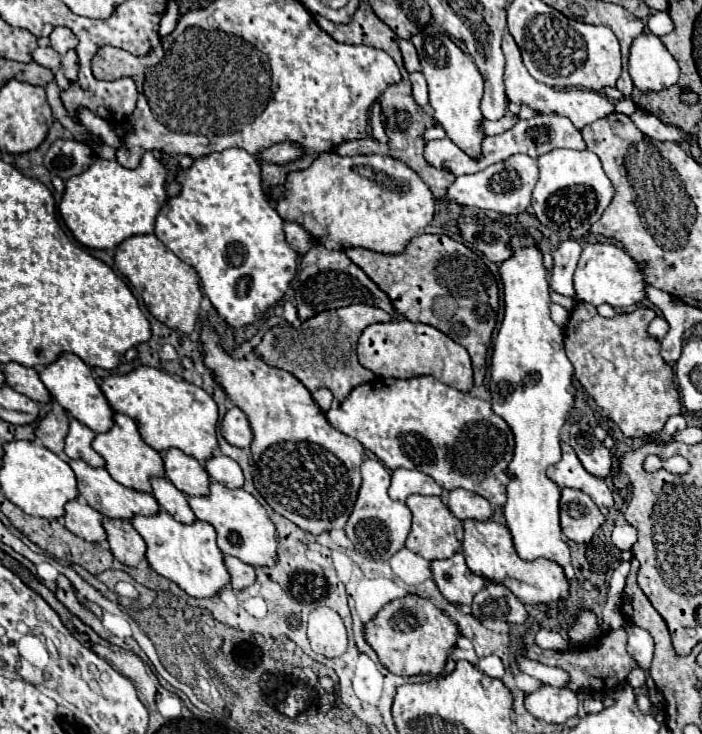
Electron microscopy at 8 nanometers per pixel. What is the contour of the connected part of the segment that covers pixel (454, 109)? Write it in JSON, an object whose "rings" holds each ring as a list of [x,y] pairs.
{"rings":[[[429,23],[425,25],[425,29],[415,33],[411,37],[411,43],[419,53],[419,61],[423,67],[421,71],[429,85],[429,103],[435,109],[435,119],[455,145],[459,145],[471,157],[479,157],[479,147],[485,137],[479,127],[483,121],[479,109],[479,101],[483,97],[483,79],[473,59],[463,53],[435,23]]]}

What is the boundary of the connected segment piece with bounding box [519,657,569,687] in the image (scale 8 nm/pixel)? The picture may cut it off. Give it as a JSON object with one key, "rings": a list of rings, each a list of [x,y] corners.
{"rings":[[[519,657],[519,669],[529,673],[531,677],[539,679],[541,683],[553,685],[553,687],[565,687],[567,681],[569,681],[569,675],[563,669],[559,669],[559,667],[547,667],[547,665],[541,665],[541,663],[531,661],[527,657]]]}

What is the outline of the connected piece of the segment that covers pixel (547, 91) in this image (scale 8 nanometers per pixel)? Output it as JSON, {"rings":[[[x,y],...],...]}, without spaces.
{"rings":[[[509,33],[503,35],[503,53],[505,53],[505,95],[509,101],[513,103],[525,103],[525,105],[531,105],[533,109],[537,109],[537,113],[559,113],[559,115],[567,115],[573,125],[577,129],[583,129],[587,123],[593,123],[609,113],[613,113],[613,103],[603,97],[601,93],[595,93],[595,91],[587,91],[587,89],[579,89],[579,87],[571,87],[571,89],[553,89],[549,85],[543,85],[539,81],[535,81],[529,71],[525,69],[523,61],[521,61],[521,53],[519,53],[519,47],[517,43],[513,41],[513,37]]]}

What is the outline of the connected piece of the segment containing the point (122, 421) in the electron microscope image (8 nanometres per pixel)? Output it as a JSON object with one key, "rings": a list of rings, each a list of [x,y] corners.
{"rings":[[[115,413],[115,425],[107,433],[99,433],[93,439],[93,449],[105,459],[105,463],[107,463],[105,469],[109,471],[109,475],[129,489],[135,489],[141,493],[151,493],[149,479],[151,477],[165,477],[163,457],[143,441],[143,437],[137,429],[137,423],[127,415]]]}

